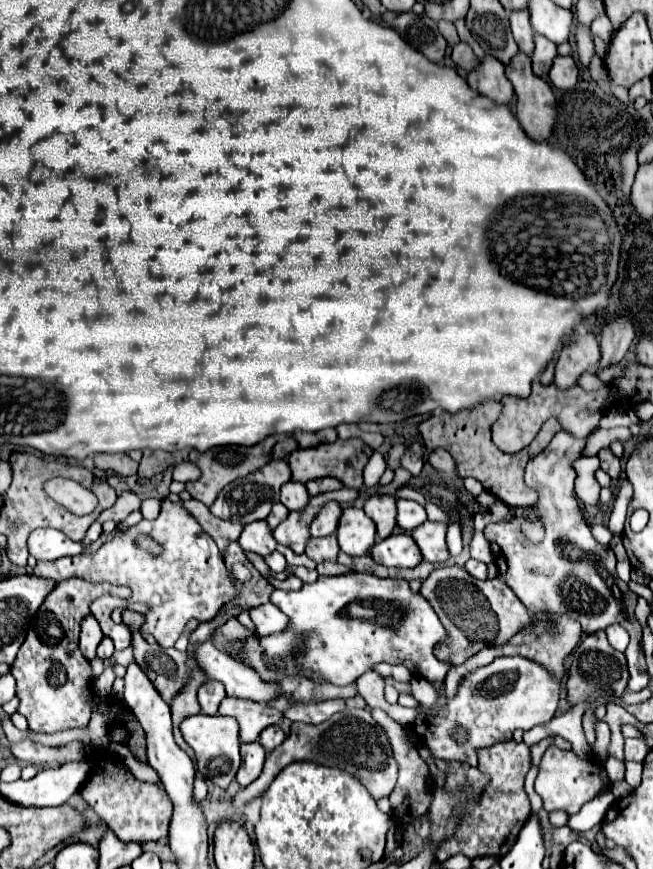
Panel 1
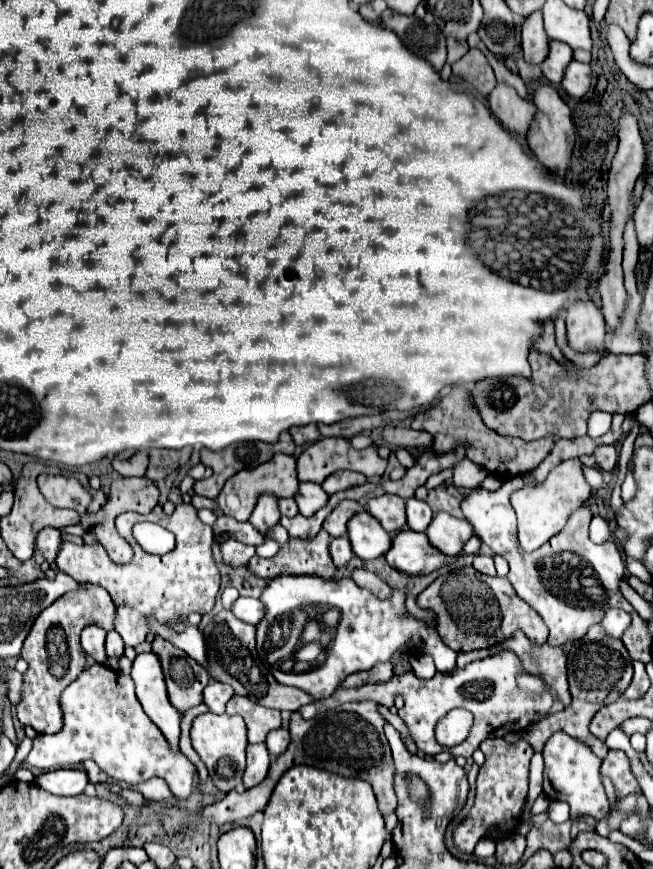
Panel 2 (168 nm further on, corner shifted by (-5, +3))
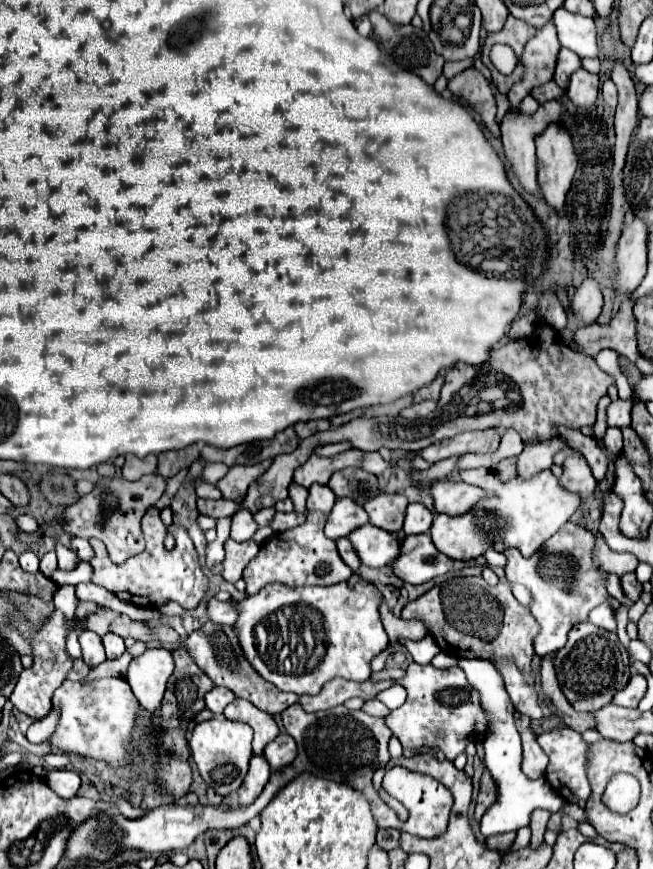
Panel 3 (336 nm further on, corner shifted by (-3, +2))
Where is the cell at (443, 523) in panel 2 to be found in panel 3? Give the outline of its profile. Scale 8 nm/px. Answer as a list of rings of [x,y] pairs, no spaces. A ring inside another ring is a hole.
[[[464,469],[460,471],[463,482],[487,489],[493,497],[475,509],[475,513],[467,513],[465,517],[447,517],[437,515],[431,525],[431,539],[435,547],[451,557],[451,559],[475,559],[487,547],[495,547],[501,551],[505,545],[517,547],[521,555],[535,553],[553,533],[559,531],[563,523],[579,509],[581,499],[575,493],[569,493],[559,485],[559,479],[551,471],[543,471],[535,475],[531,481],[511,479],[509,483],[501,483],[495,479],[493,471],[481,469]]]

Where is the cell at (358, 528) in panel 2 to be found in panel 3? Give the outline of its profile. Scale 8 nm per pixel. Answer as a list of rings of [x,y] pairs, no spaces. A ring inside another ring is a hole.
[[[371,523],[355,529],[349,535],[349,541],[353,543],[361,563],[367,567],[389,565],[399,555],[399,539]]]

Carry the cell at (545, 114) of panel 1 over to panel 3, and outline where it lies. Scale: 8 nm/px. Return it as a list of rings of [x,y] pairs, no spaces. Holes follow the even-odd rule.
[[[549,123],[547,129],[535,137],[537,145],[537,177],[539,187],[551,207],[563,211],[565,195],[577,169],[577,155],[571,135],[561,123]]]

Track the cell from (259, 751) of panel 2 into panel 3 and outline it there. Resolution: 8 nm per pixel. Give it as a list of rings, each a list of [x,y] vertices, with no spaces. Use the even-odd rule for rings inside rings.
[[[263,755],[251,757],[249,773],[247,773],[243,785],[239,787],[239,803],[249,805],[251,801],[255,801],[255,797],[257,797],[257,795],[263,791],[263,787],[267,785],[269,775],[271,775],[271,767],[267,765],[265,757],[263,757]]]

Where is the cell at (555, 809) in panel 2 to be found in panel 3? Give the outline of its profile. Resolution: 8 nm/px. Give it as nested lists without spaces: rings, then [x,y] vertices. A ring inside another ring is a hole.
[[[459,659],[459,667],[465,671],[471,685],[475,685],[477,691],[481,693],[481,705],[489,717],[489,729],[483,741],[485,767],[491,771],[499,789],[497,801],[487,809],[487,813],[481,819],[481,835],[487,839],[491,835],[509,833],[509,831],[517,831],[521,827],[528,826],[531,811],[534,809],[547,809],[549,813],[561,811],[565,801],[549,787],[545,777],[529,781],[521,771],[521,735],[515,727],[515,719],[513,719],[515,709],[505,691],[503,677],[497,673],[491,661],[485,661],[485,659]]]

